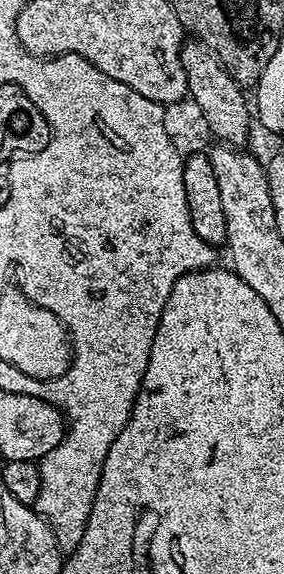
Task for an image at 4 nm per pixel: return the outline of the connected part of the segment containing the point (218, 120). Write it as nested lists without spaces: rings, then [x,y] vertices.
[[[196,38],[186,39],[182,43],[181,65],[187,74],[188,99],[194,100],[202,108],[212,139],[229,146],[244,145],[244,140],[249,136],[249,120],[251,124],[251,104],[245,101],[246,89],[237,85],[219,58],[215,58],[215,54]]]

